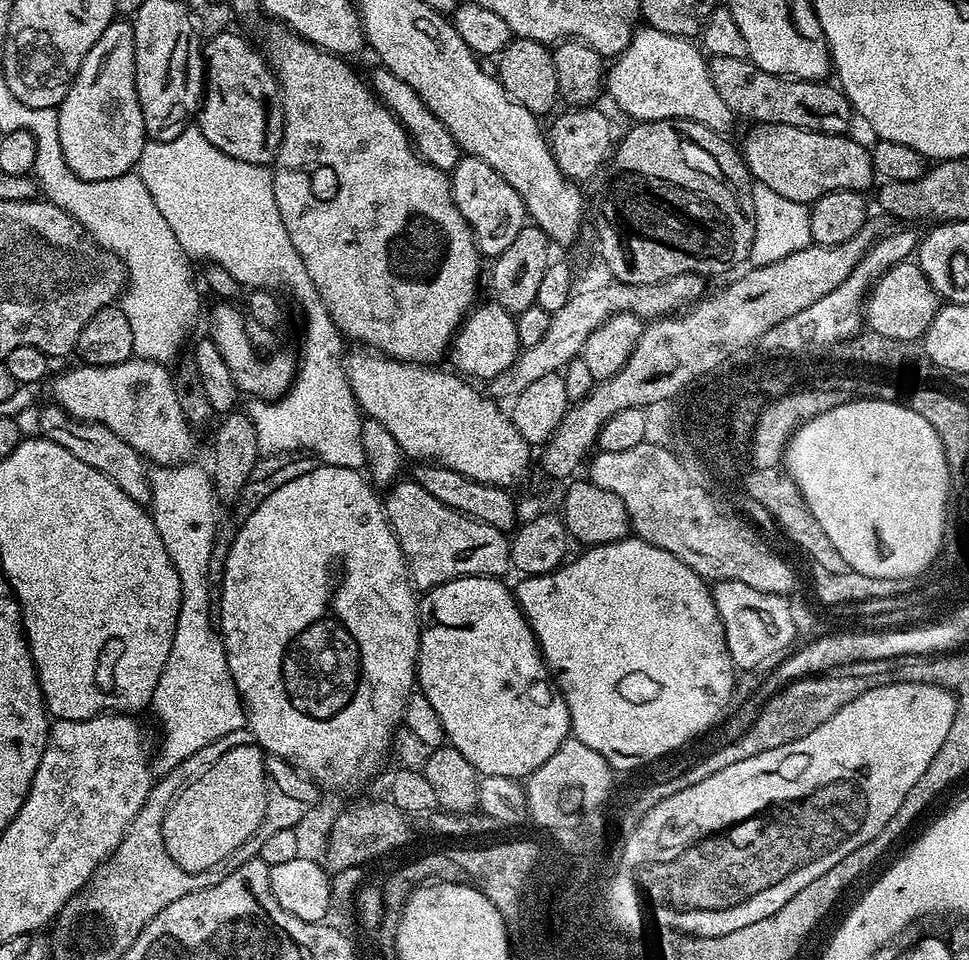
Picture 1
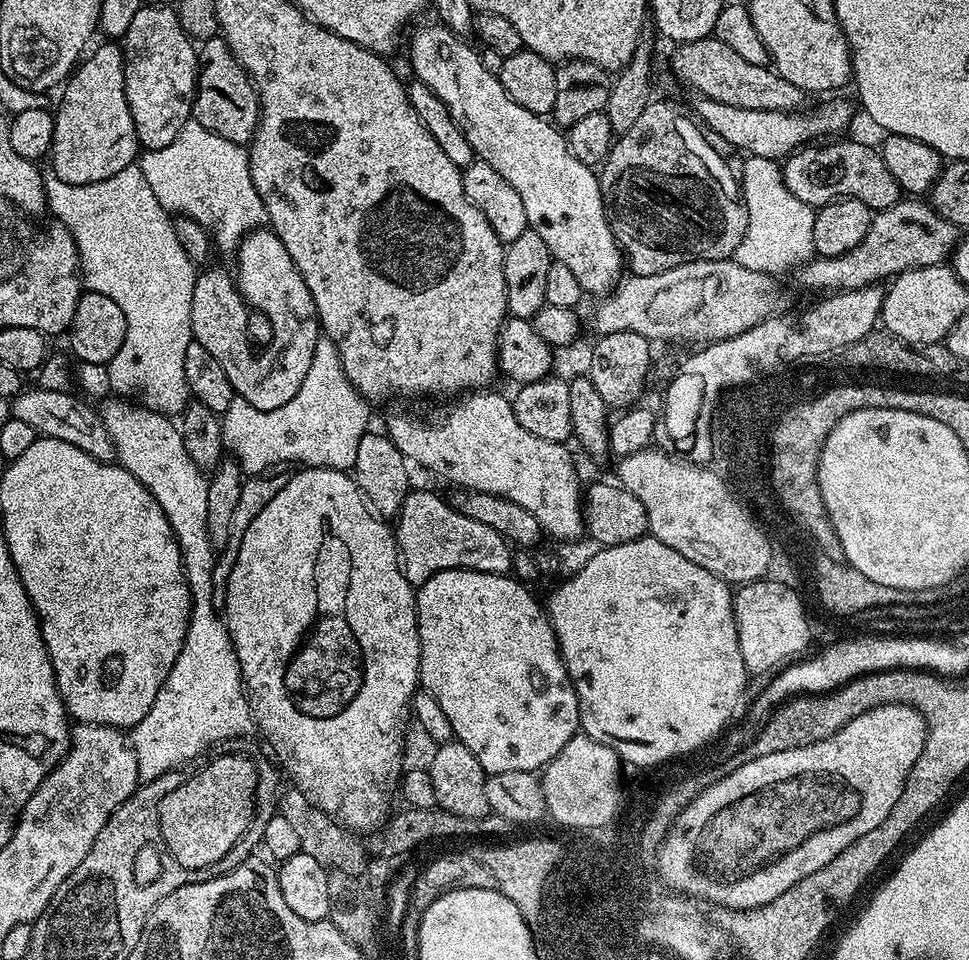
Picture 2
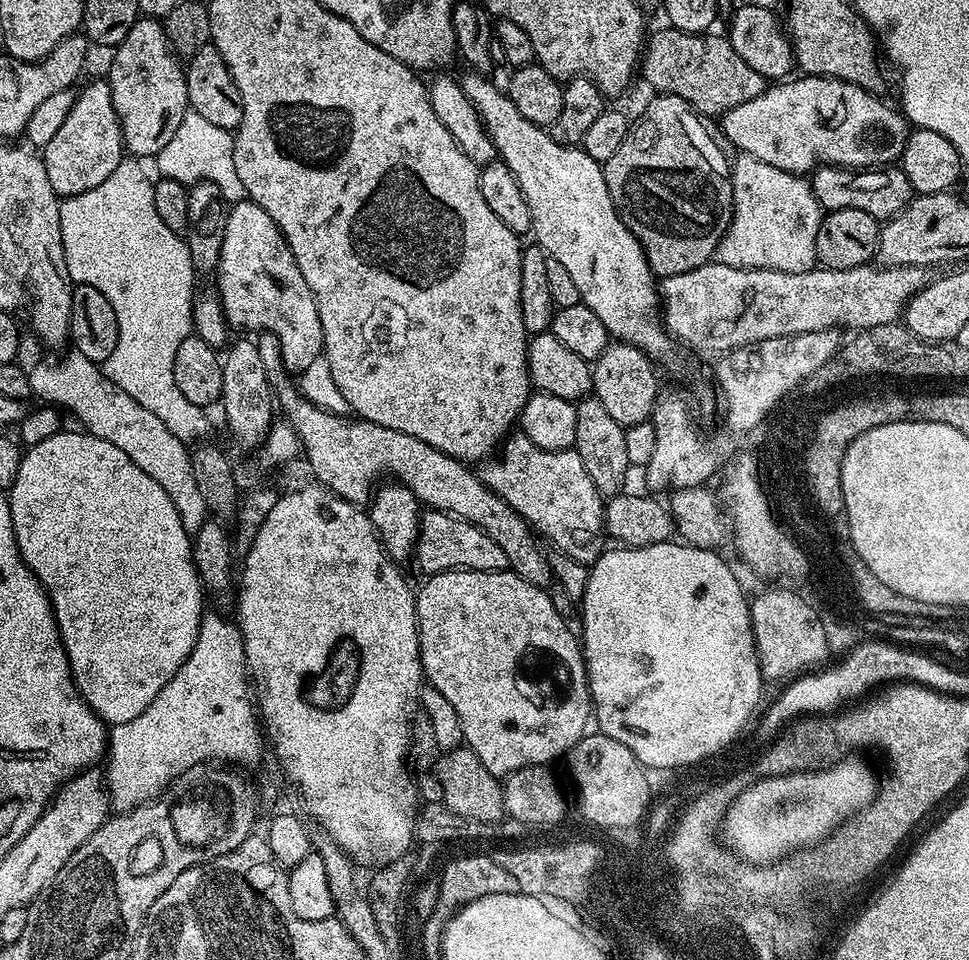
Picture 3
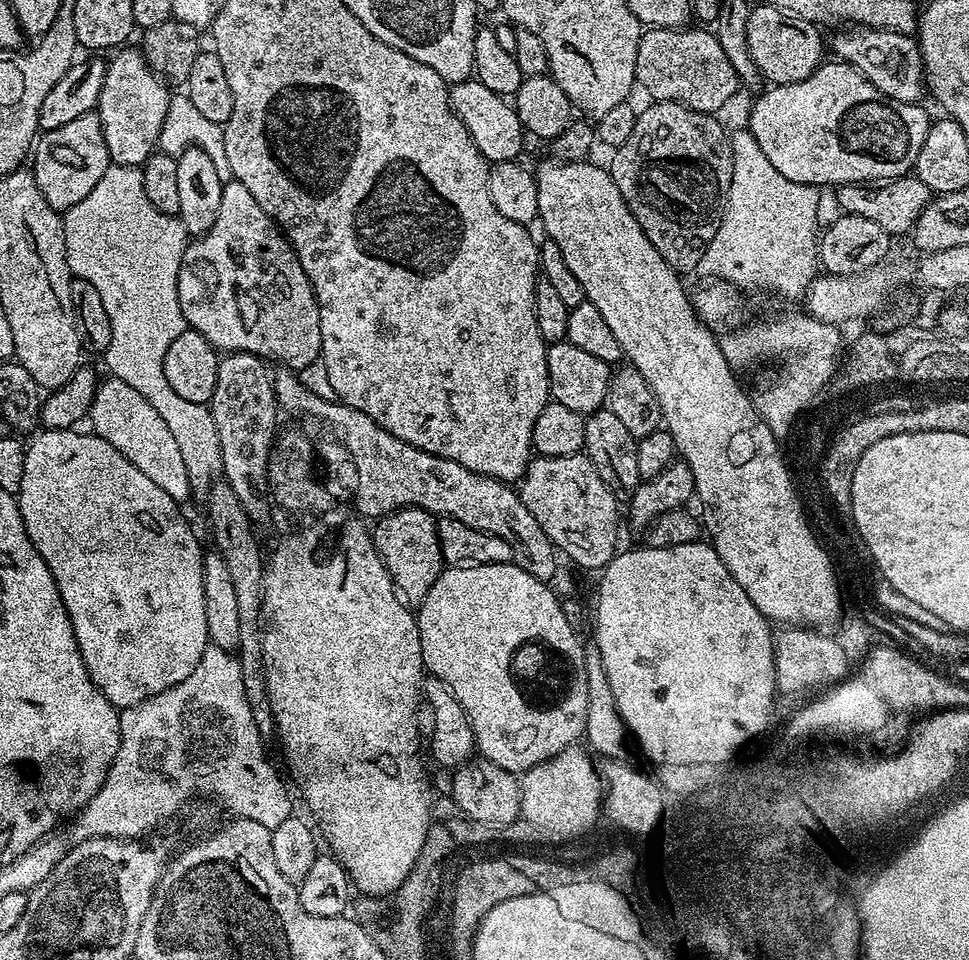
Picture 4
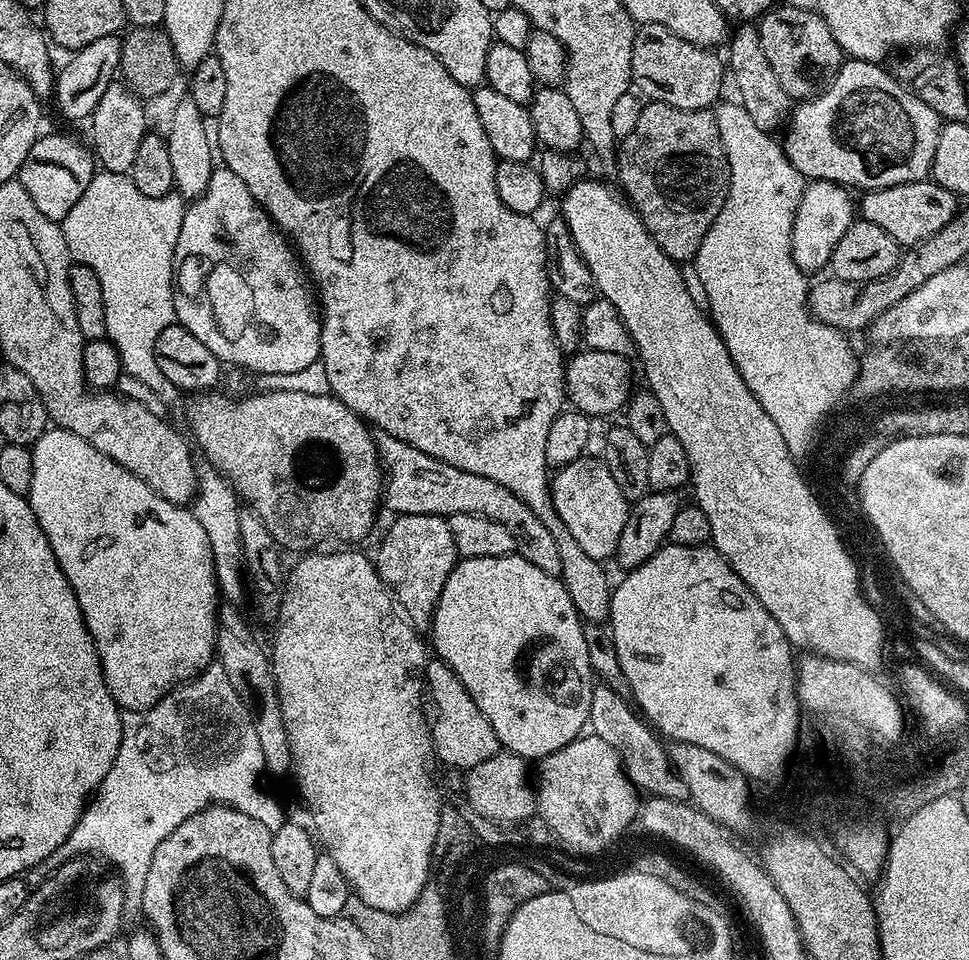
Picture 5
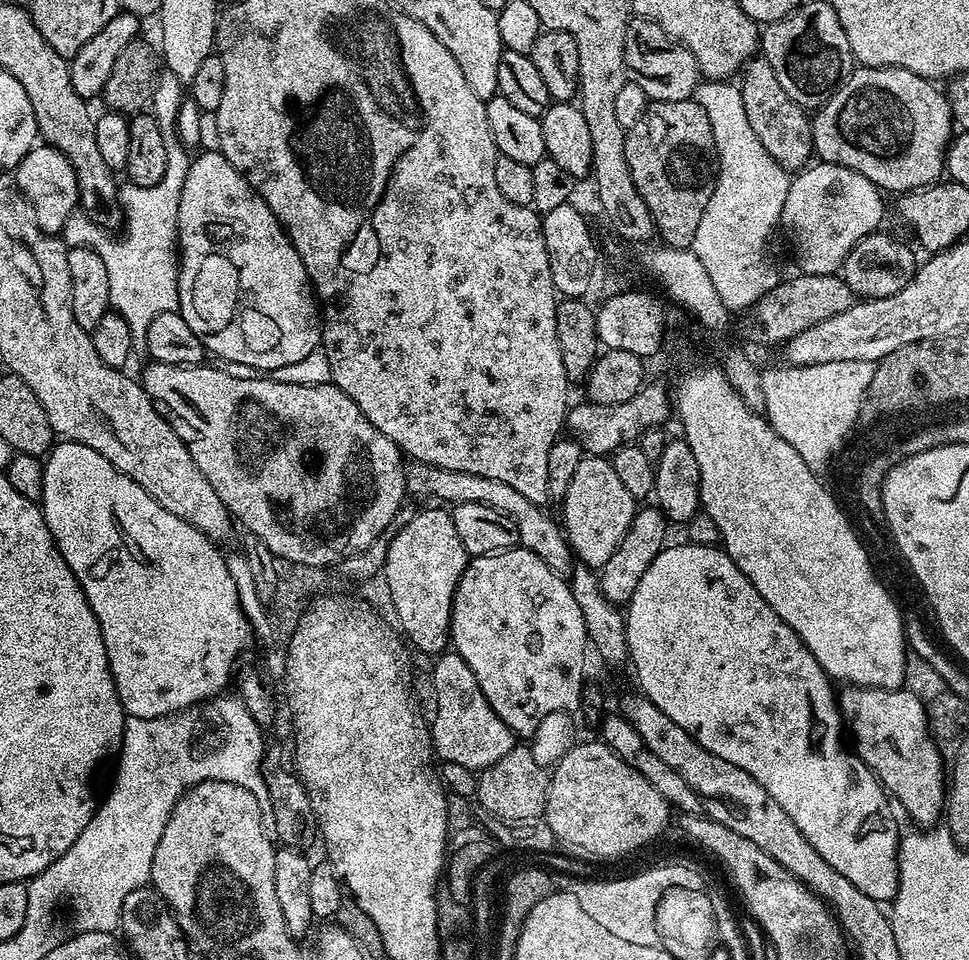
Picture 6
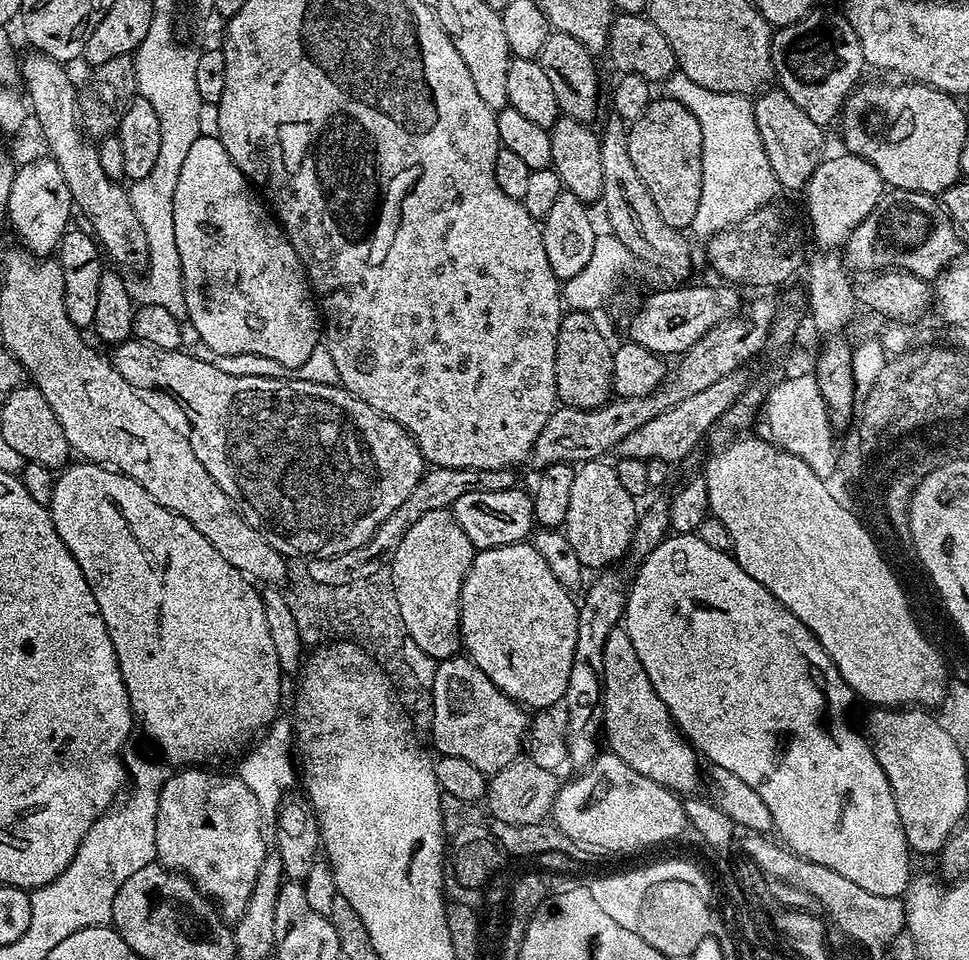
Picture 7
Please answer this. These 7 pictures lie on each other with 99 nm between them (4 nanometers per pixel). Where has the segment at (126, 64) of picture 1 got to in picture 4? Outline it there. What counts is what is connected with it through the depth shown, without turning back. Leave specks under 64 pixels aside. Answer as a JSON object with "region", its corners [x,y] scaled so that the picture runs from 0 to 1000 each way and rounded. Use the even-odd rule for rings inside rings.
{"region":[[[93,116],[85,123],[76,123],[76,127],[68,127],[68,131],[60,131],[60,135],[45,138],[36,147],[32,169],[31,178],[35,190],[39,190],[43,206],[47,206],[59,221],[65,223],[85,210],[85,206],[89,206],[89,202],[93,202],[93,198],[112,182],[114,168],[102,120]]]}

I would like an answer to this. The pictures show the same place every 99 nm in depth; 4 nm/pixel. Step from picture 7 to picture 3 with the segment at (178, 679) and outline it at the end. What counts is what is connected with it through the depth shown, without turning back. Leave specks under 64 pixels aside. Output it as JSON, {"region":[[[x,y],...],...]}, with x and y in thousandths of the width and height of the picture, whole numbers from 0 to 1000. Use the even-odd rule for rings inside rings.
{"region":[[[63,448],[52,456],[32,464],[22,474],[19,498],[14,498],[7,519],[21,582],[37,599],[39,606],[45,611],[45,618],[50,620],[51,627],[54,628],[62,668],[66,670],[70,693],[83,726],[108,755],[129,754],[142,748],[142,744],[147,744],[147,740],[151,740],[151,735],[155,735],[155,731],[163,727],[167,715],[171,715],[171,710],[175,710],[175,706],[184,702],[188,690],[192,690],[192,685],[200,677],[200,669],[204,669],[206,646],[213,640],[213,618],[202,596],[202,588],[198,584],[198,558],[190,550],[188,540],[184,540],[184,531],[180,531],[175,515],[171,515],[171,510],[167,510],[167,506],[163,506],[163,502],[159,502],[159,498],[155,498],[151,490],[142,490],[142,485],[138,485],[138,481],[134,481],[134,477],[130,477],[130,473],[126,473],[126,469],[118,465],[118,460],[106,458],[86,448]]]}

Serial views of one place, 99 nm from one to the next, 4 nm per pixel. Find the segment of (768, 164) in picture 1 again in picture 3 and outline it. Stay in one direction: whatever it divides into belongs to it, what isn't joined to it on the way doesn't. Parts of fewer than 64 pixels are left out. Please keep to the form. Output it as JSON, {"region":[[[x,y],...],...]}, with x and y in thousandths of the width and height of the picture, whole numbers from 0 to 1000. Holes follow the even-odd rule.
{"region":[[[848,171],[837,180],[836,191],[847,218],[851,222],[865,219],[894,219],[903,229],[914,230],[926,225],[943,203],[939,185],[935,185],[932,174],[913,173],[899,177],[880,178],[861,171]]]}

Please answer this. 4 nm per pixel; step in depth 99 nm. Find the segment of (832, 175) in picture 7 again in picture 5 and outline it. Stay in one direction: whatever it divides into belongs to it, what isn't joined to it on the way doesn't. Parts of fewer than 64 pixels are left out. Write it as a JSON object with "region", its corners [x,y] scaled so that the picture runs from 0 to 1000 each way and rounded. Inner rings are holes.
{"region":[[[858,188],[837,189],[831,195],[816,235],[816,268],[831,285],[839,285],[856,276],[861,256],[881,231],[883,217],[876,203],[878,201],[870,193]]]}

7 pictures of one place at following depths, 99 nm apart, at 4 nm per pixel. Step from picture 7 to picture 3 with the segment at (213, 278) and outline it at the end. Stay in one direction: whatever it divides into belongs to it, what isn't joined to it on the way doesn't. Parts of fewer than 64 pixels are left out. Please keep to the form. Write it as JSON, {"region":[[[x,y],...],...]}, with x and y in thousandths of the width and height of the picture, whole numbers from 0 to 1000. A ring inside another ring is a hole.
{"region":[[[258,207],[243,209],[236,216],[233,227],[233,240],[229,248],[229,263],[223,274],[221,284],[223,304],[227,322],[231,324],[232,334],[244,342],[257,342],[260,348],[265,346],[282,346],[292,358],[291,370],[294,380],[300,381],[307,389],[314,388],[316,381],[334,366],[332,340],[326,332],[328,323],[322,309],[320,298],[316,298],[316,290],[312,290],[312,281],[308,281],[308,273],[303,273],[303,265],[295,252],[295,248],[287,240],[283,227],[270,219]]]}

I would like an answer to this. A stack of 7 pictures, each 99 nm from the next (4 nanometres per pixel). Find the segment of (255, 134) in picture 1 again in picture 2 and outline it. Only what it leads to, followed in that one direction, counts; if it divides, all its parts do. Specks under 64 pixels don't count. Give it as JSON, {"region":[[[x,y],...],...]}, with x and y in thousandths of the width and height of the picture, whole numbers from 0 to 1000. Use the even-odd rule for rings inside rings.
{"region":[[[223,36],[209,43],[204,50],[204,78],[202,81],[202,103],[198,105],[197,124],[202,125],[213,135],[233,144],[249,152],[260,149],[264,138],[264,126],[268,120],[268,101],[241,56],[235,51],[231,39]]]}

